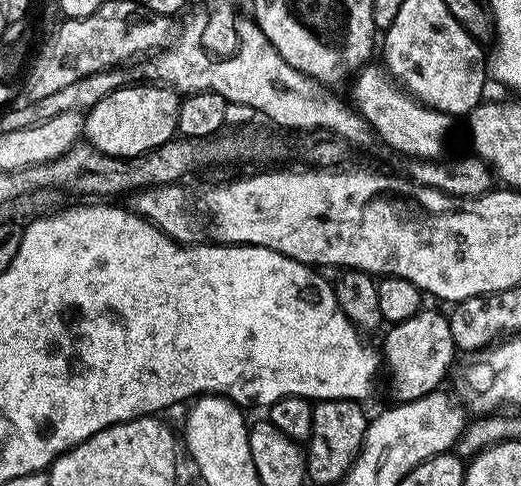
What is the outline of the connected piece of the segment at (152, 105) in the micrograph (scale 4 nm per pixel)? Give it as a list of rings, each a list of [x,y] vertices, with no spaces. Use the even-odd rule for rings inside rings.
[[[164,85],[120,86],[115,92],[103,96],[84,115],[83,138],[88,145],[111,156],[139,156],[151,148],[159,148],[177,134],[179,104],[178,91]]]

